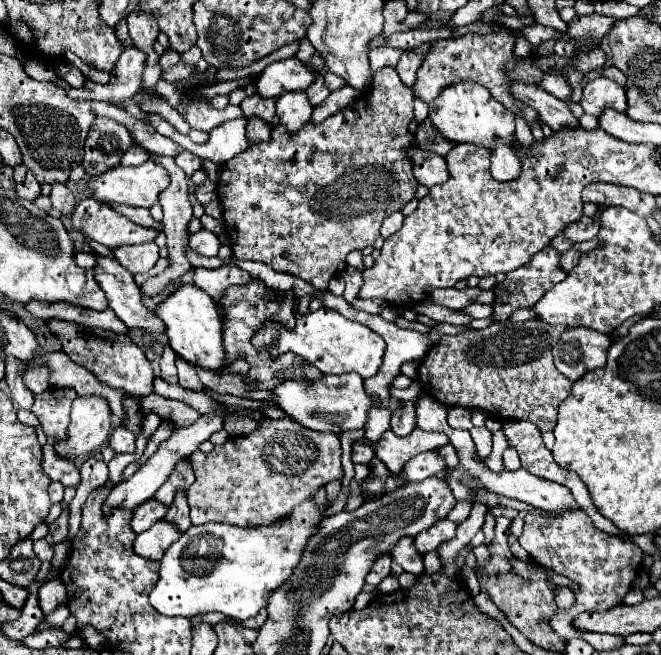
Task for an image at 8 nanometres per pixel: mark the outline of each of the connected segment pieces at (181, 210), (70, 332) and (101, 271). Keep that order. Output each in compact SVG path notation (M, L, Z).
M157 155L153 161L159 163L161 167L165 167L165 169L169 171L169 175L171 175L171 185L169 185L169 187L161 193L161 197L159 197L159 203L161 203L161 207L163 207L161 225L163 225L163 233L167 235L167 249L169 249L167 261L169 261L169 267L167 267L161 275L155 275L155 277L147 279L147 281L141 285L141 293L147 295L147 297L159 295L161 291L167 289L167 285L175 283L181 275L185 275L185 273L191 269L191 263L189 263L189 259L187 259L187 239L189 239L187 227L189 227L189 221L191 221L193 215L191 215L191 203L189 203L189 199L187 199L187 189L189 189L189 185L187 185L187 175L177 167L177 163L175 163L171 157L161 157L161 155Z
M47 319L45 321L47 329L51 335L55 335L59 341L61 341L61 347L63 347L63 353L67 353L75 363L83 365L85 369L89 369L91 373L95 373L95 377L111 387L119 387L119 389L125 389L131 397L125 397L123 405L125 405L125 413L127 413L127 419L123 419L121 423L133 431L135 435L141 433L141 427L143 427L143 421L145 421L145 415L139 407L139 401L135 397L141 397L141 395L149 395L153 391L153 367L151 363L147 361L145 353L141 347L137 347L133 343L133 339L127 335L127 333L119 333L119 335L95 335L91 329L83 327L83 325L75 325L73 321L63 321L63 319Z
M97 255L97 265L93 267L93 271L95 279L109 299L109 307L129 329L141 327L155 335L165 329L163 321L143 307L139 299L139 287L123 265L119 265L115 259Z

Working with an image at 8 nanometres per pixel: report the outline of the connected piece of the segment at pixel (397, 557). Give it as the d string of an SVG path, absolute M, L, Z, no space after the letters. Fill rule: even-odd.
M403 537L395 543L395 549L391 549L391 559L397 561L403 571L419 575L423 571L423 557L413 549L413 539L411 537Z

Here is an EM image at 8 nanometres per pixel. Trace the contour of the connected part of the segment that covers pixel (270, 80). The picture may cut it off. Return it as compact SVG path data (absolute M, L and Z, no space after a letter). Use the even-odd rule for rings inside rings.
M291 57L271 63L261 73L255 87L261 97L269 99L279 97L287 91L305 91L311 85L311 81L315 81L315 73L307 69L297 57Z

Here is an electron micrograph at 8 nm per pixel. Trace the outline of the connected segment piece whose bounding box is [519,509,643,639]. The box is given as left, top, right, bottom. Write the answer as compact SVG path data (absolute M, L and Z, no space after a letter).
M577 509L575 513L563 511L555 515L527 513L523 521L525 525L519 543L531 555L531 559L577 583L577 589L573 591L573 607L557 609L555 617L551 617L551 627L563 639L571 639L571 633L573 637L579 637L579 633L569 625L577 613L593 613L615 607L617 599L623 599L631 591L635 577L643 569L643 551L631 541L599 531L585 511Z

